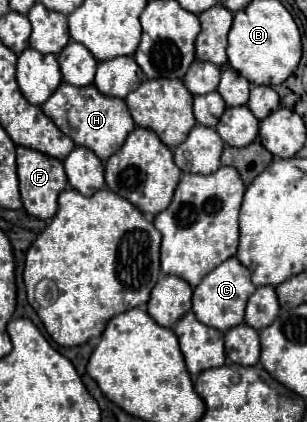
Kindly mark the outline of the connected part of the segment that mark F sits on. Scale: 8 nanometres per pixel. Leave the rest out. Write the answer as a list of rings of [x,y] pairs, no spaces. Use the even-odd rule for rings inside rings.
[[[17,146],[17,176],[19,176],[19,190],[21,190],[21,202],[25,210],[41,220],[53,218],[57,210],[57,196],[67,186],[67,176],[63,172],[63,164],[57,158],[39,154],[37,150]]]

